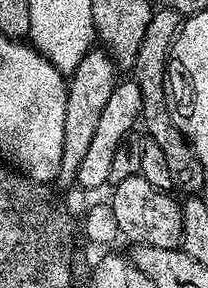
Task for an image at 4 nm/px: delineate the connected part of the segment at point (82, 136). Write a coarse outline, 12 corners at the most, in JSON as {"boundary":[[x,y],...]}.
{"boundary":[[91,47],[69,74],[57,184],[75,184],[119,80]]}

